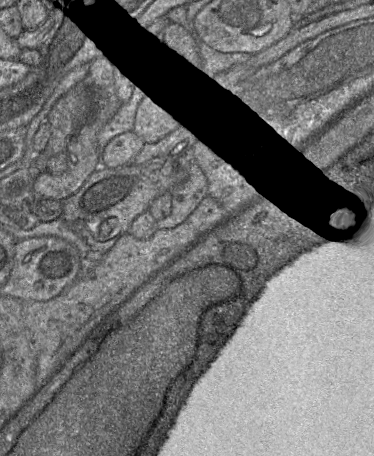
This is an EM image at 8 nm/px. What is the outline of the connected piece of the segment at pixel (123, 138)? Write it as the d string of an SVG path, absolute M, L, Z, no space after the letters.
M135 130L114 137L102 151L101 167L117 167L134 160L145 144Z

